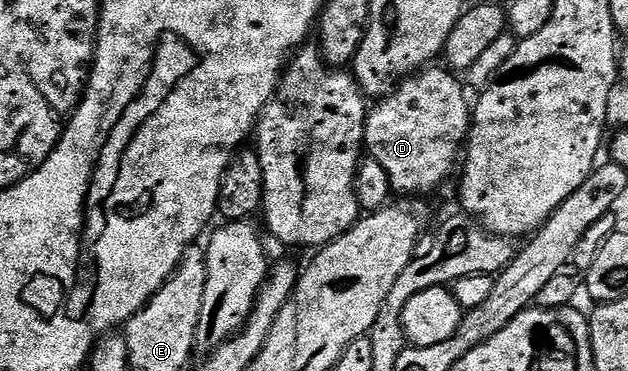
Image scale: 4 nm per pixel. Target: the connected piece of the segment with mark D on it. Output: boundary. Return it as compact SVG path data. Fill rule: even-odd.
M430 65L408 79L401 80L388 95L380 100L377 108L365 117L364 150L368 158L379 161L387 169L394 192L405 197L429 197L436 187L445 183L445 178L453 171L453 162L458 162L466 146L471 126L471 103L465 100L466 88L452 70L444 66Z

